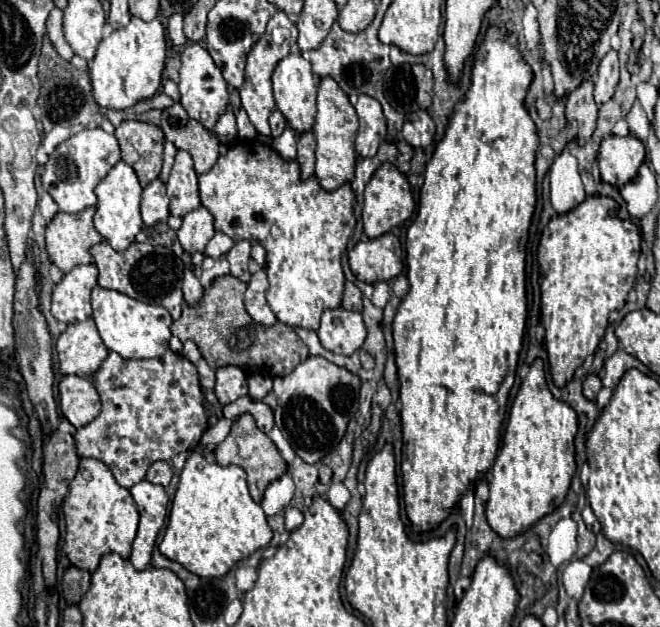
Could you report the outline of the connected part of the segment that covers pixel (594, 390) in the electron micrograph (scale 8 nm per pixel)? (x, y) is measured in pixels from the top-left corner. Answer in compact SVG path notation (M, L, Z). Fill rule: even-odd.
M587 375L587 379L583 381L583 395L589 399L589 401L595 401L599 389L601 389L601 379L597 375Z

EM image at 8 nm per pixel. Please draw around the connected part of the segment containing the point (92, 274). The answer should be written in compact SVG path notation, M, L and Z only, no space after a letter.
M93 263L79 265L65 273L63 279L53 287L53 317L63 323L77 323L91 317L89 295L95 285L97 267Z

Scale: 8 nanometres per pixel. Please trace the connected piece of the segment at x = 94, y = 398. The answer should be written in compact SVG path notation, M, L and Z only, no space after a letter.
M65 375L61 379L59 405L61 405L61 413L77 429L91 423L101 411L97 389L89 379L79 375Z

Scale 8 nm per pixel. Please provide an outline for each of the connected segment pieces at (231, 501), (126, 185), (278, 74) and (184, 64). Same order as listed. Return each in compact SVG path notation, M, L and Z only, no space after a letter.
M219 419L217 425L203 433L199 447L189 451L177 493L173 497L169 525L159 545L159 551L167 559L181 563L187 571L205 579L225 577L235 565L253 555L257 549L267 547L273 539L273 531L267 525L261 505L253 503L249 495L245 471L241 467L207 463L203 457L205 445L221 443L229 433L231 423L233 421L229 419Z
M119 161L111 167L111 171L105 175L105 179L95 187L97 193L97 213L93 217L95 229L103 235L103 239L115 249L125 251L133 241L135 235L141 231L143 221L139 215L139 201L141 201L141 185L137 181L137 175L133 167Z
M293 51L289 57L285 57L275 73L273 73L273 95L275 95L275 103L277 109L283 113L287 125L297 133L303 135L307 131L313 129L313 121L315 121L315 99L317 99L317 77L311 71L311 63L307 63L307 59L301 57L301 53Z
M189 43L185 47L185 51L181 53L179 75L181 75L181 79L179 79L179 91L181 91L179 103L183 105L183 109L187 111L187 115L191 119L199 121L207 131L213 133L217 119L227 111L227 105L229 105L227 83L219 71L219 67L215 67L213 59L207 55L207 51L199 43Z

